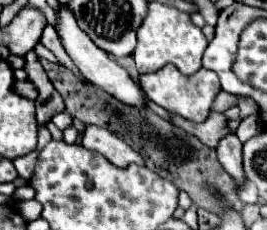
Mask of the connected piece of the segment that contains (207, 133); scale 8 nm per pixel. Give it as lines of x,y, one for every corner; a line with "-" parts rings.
211,111
209,117
203,123
187,121
187,119
183,119
181,115
175,115
175,113
169,113
169,117
171,117
171,123
173,125
185,129
187,133
193,133
195,137
199,137
209,147
215,147
219,143
219,139
229,133
225,115
223,113
217,113
217,111

